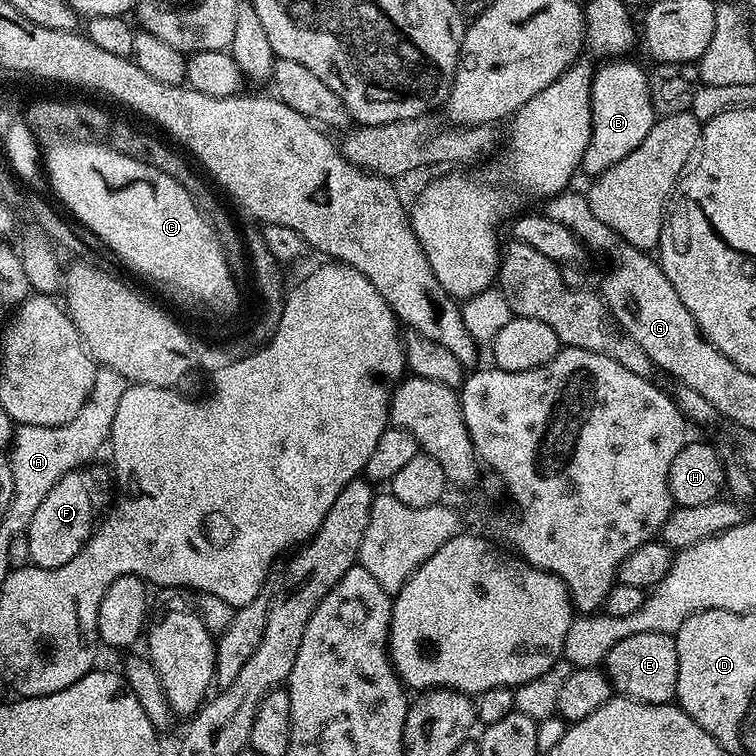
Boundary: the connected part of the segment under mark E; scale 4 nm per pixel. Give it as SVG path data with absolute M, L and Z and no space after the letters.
M643 632L622 638L618 646L609 650L606 657L606 671L612 687L627 699L640 700L643 704L667 704L675 697L678 686L678 650L675 639L667 632Z

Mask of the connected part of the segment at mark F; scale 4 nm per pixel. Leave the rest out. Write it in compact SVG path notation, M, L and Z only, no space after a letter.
M84 470L68 471L57 481L55 486L52 487L50 494L46 494L46 498L42 498L42 506L38 506L38 510L34 510L33 520L29 522L28 555L31 563L38 568L57 568L58 566L66 566L66 562L70 562L70 558L74 558L83 550L93 531L92 488L88 485L88 476L84 473Z

